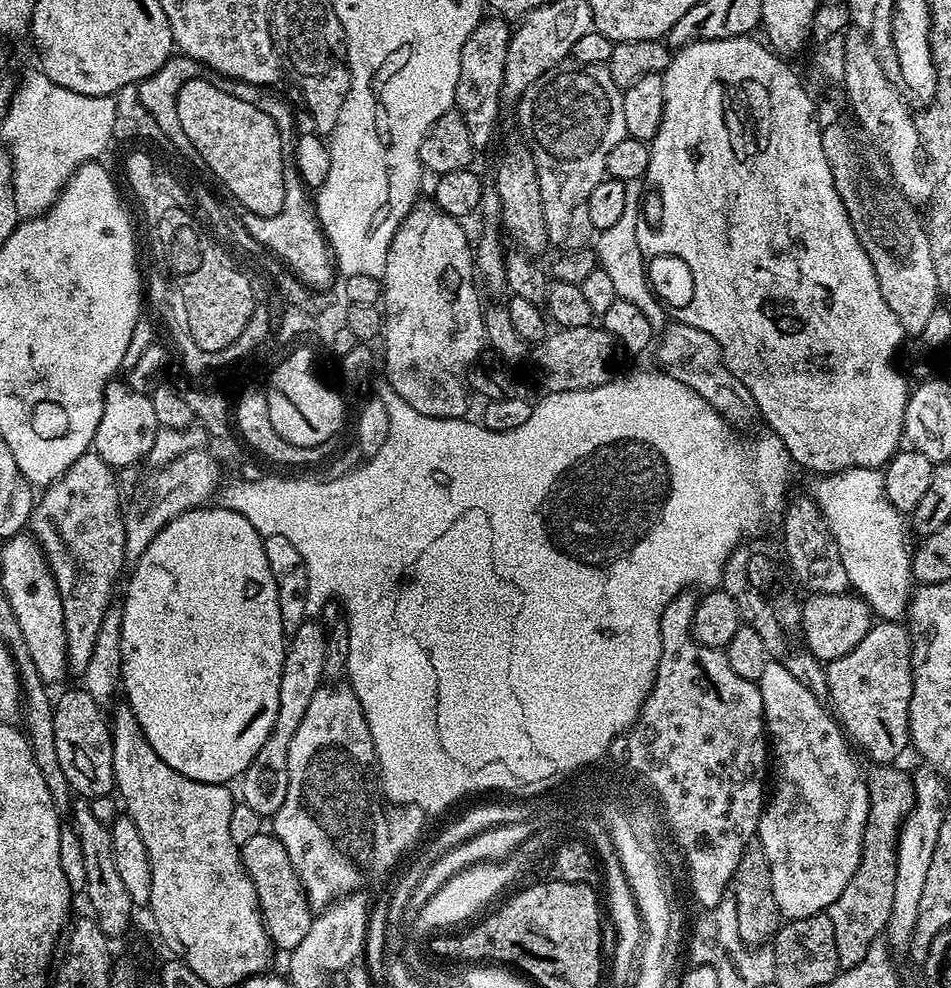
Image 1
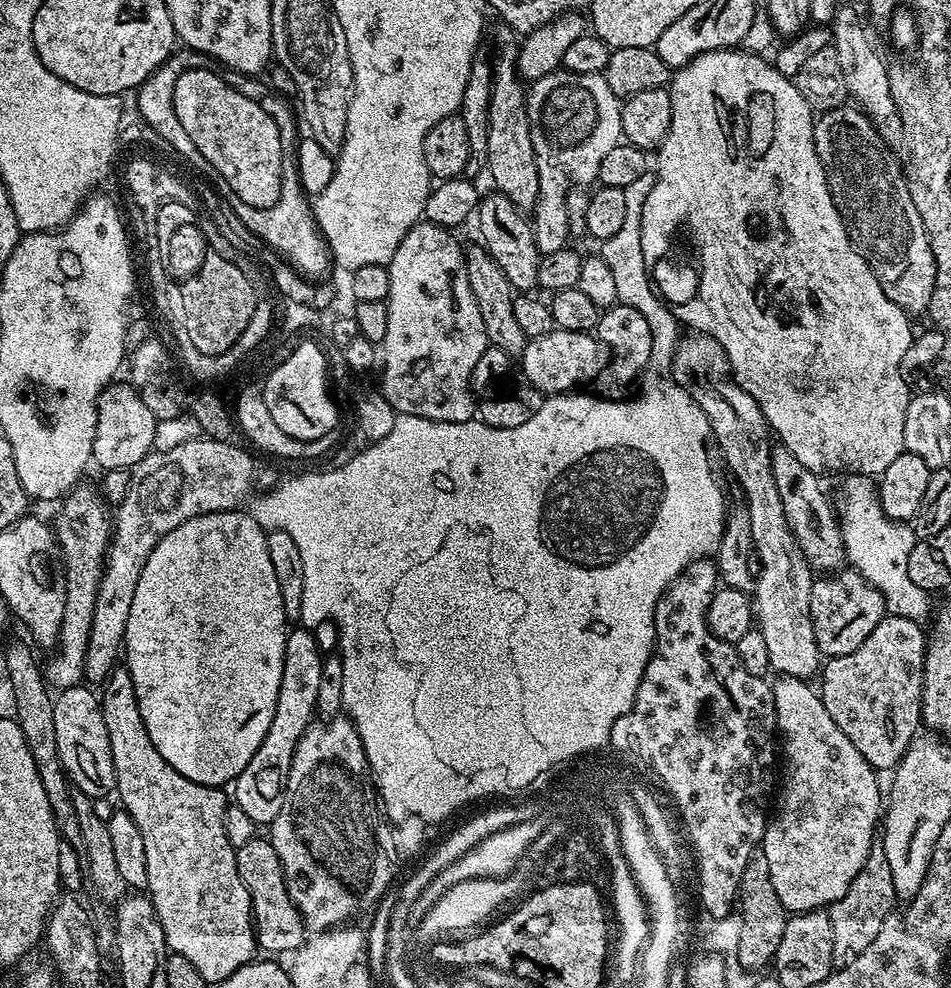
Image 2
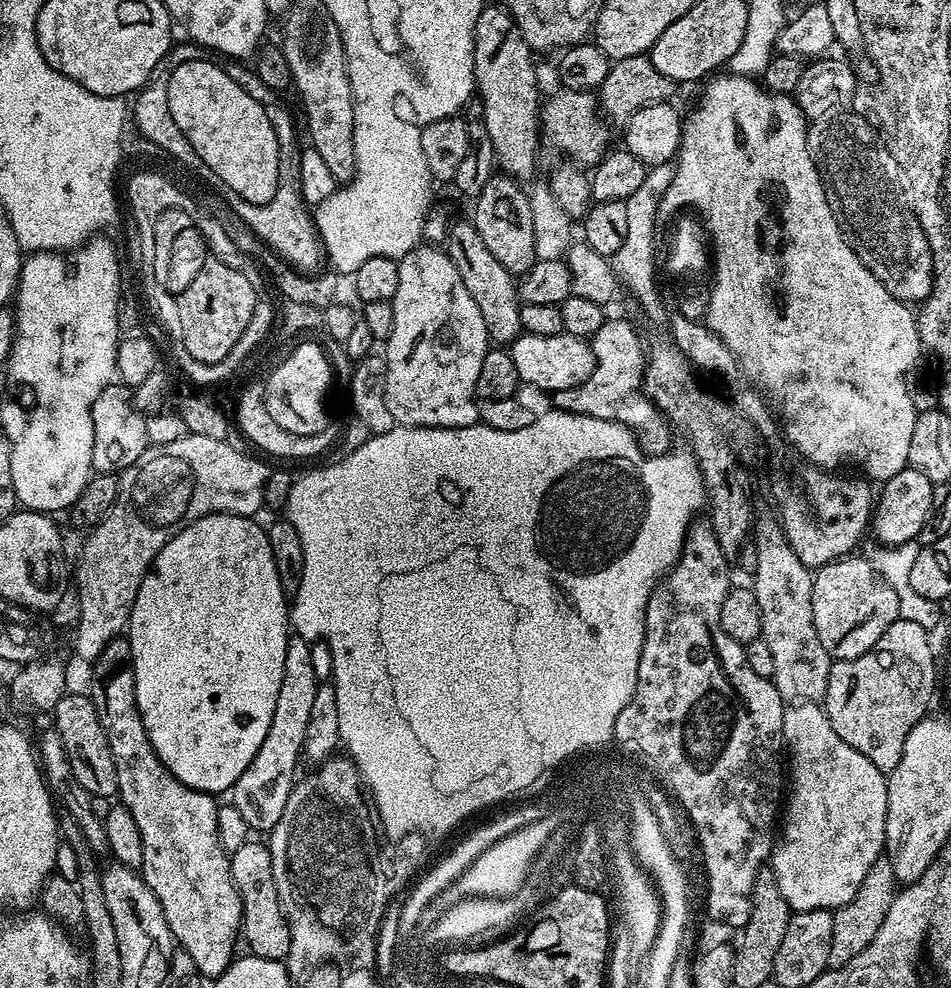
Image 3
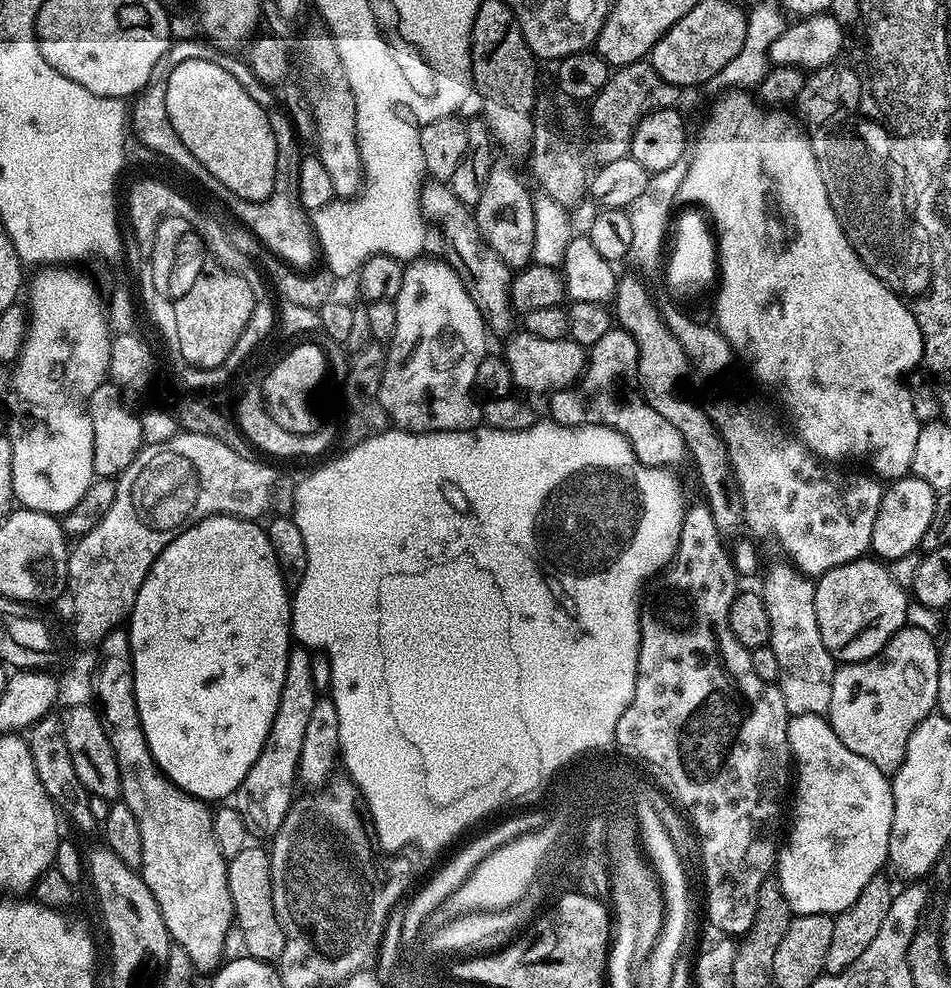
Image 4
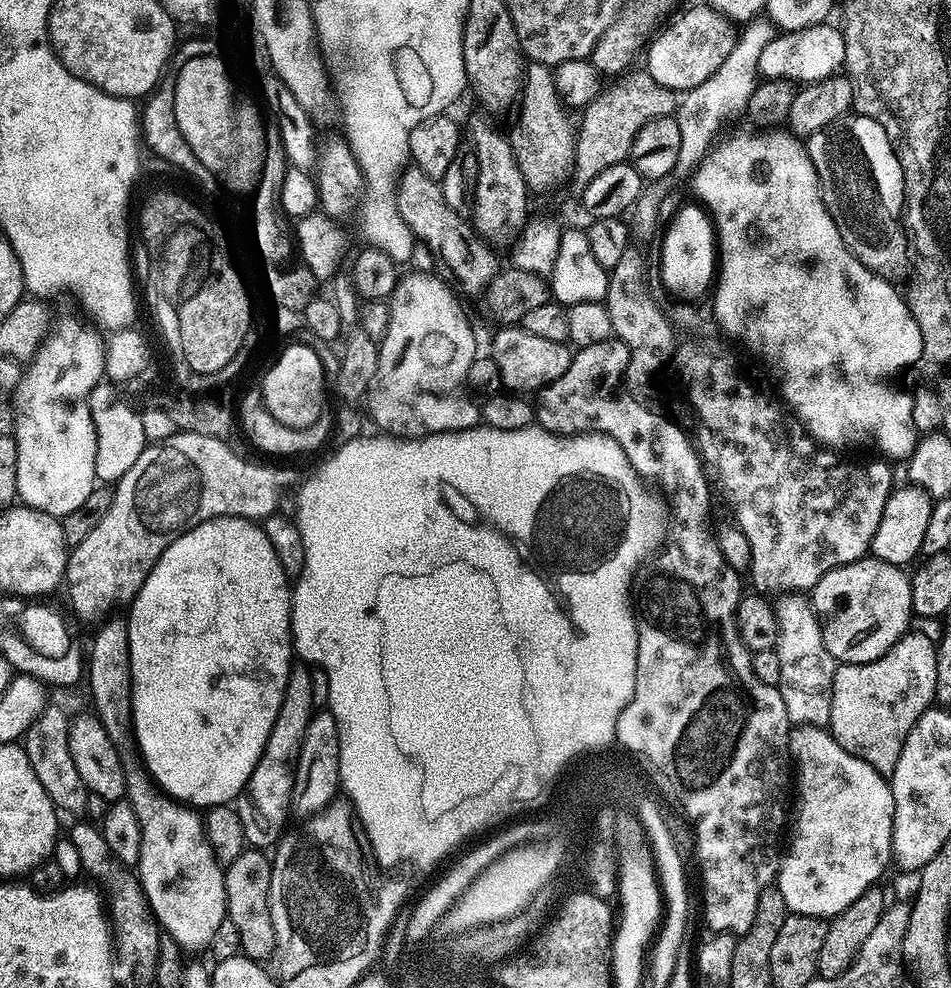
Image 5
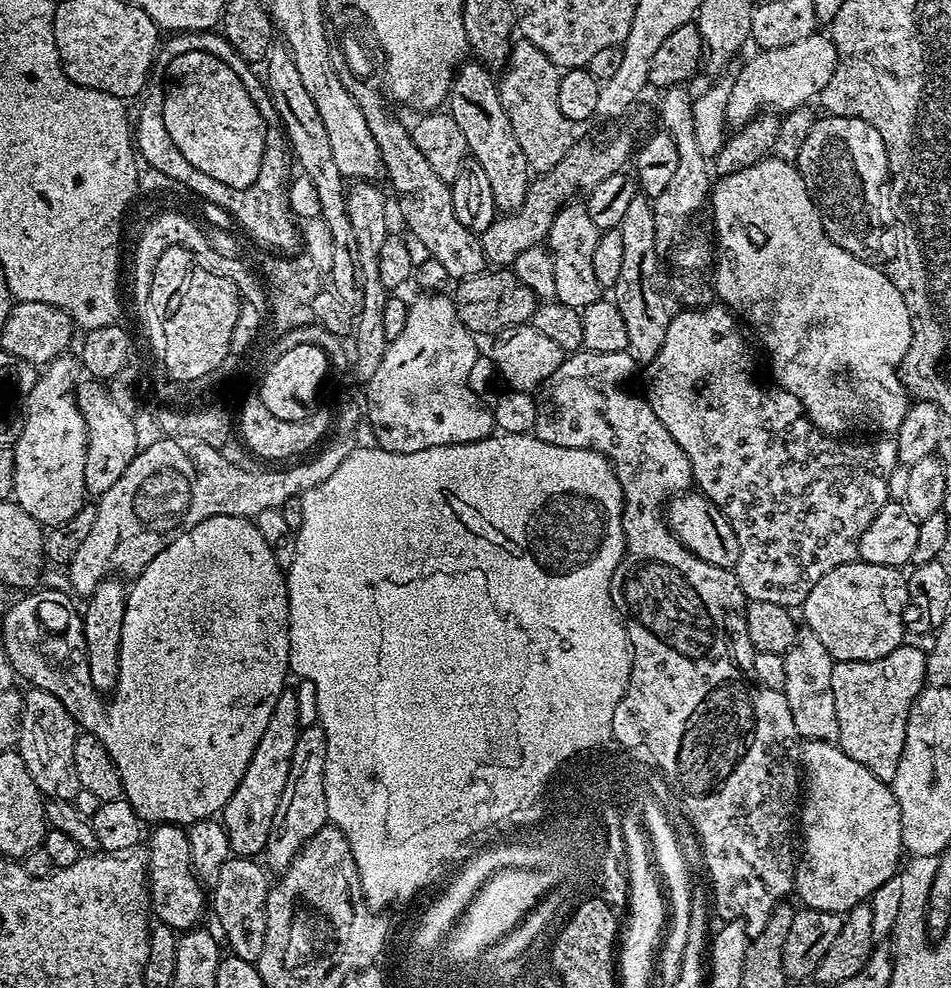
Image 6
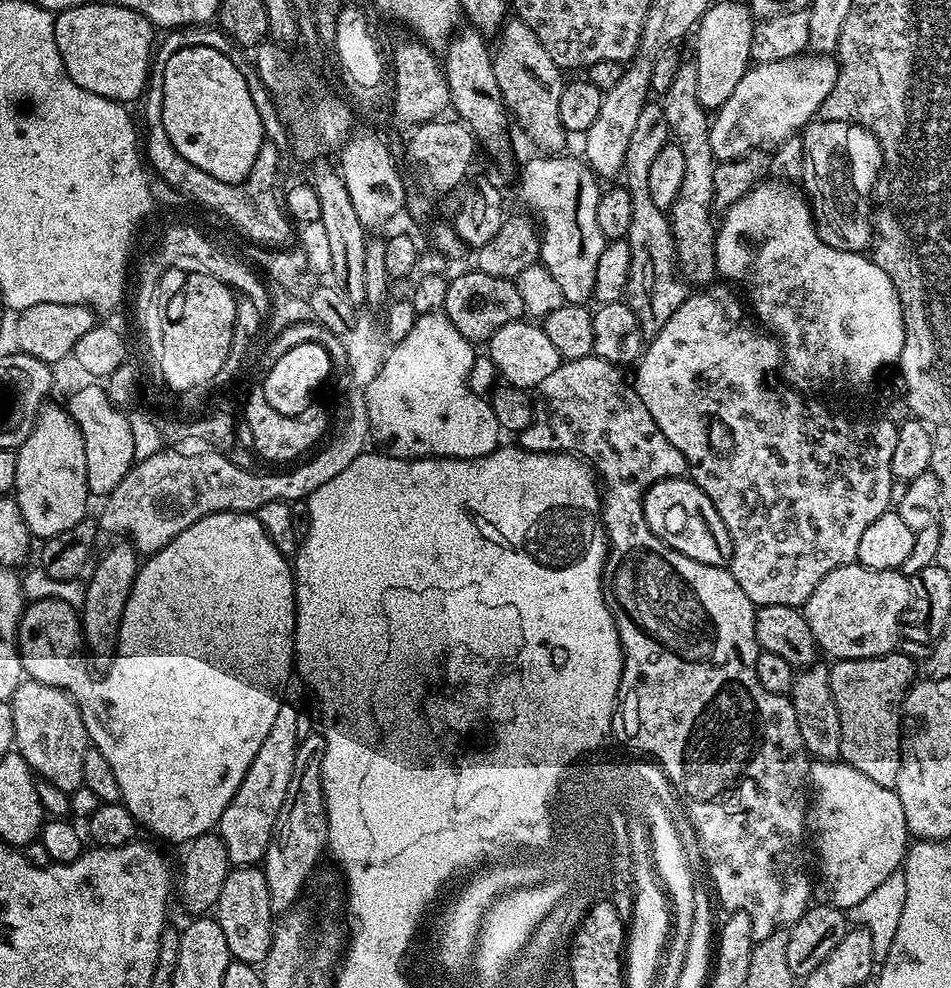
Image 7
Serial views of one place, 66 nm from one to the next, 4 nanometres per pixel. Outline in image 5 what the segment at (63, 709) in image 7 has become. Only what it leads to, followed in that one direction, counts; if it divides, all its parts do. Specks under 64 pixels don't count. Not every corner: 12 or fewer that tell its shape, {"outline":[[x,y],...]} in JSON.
{"outline":[[49,703],[22,747],[61,813],[84,812],[89,791],[70,758],[69,723]]}

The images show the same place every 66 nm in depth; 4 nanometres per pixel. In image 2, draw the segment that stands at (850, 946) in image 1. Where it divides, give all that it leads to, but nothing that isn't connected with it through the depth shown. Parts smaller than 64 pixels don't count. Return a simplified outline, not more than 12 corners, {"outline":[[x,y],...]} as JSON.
{"outline":[[883,847],[827,909],[834,954],[862,954],[898,901]]}

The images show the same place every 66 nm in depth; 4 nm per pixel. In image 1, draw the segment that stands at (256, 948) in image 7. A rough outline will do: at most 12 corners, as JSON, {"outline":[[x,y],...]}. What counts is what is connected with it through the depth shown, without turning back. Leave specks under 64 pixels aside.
{"outline":[[274,834],[240,845],[264,929],[292,953],[314,909]]}

